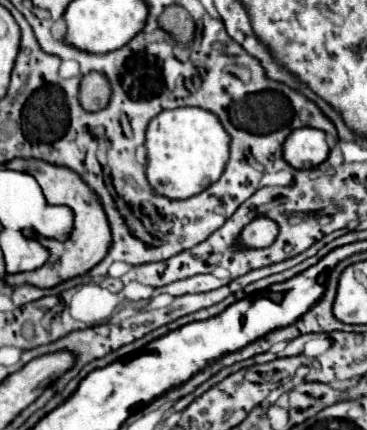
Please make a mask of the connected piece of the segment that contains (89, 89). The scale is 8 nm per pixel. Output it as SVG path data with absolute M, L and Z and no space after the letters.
M88 72L80 84L80 104L88 112L98 112L110 102L110 82L100 72Z

